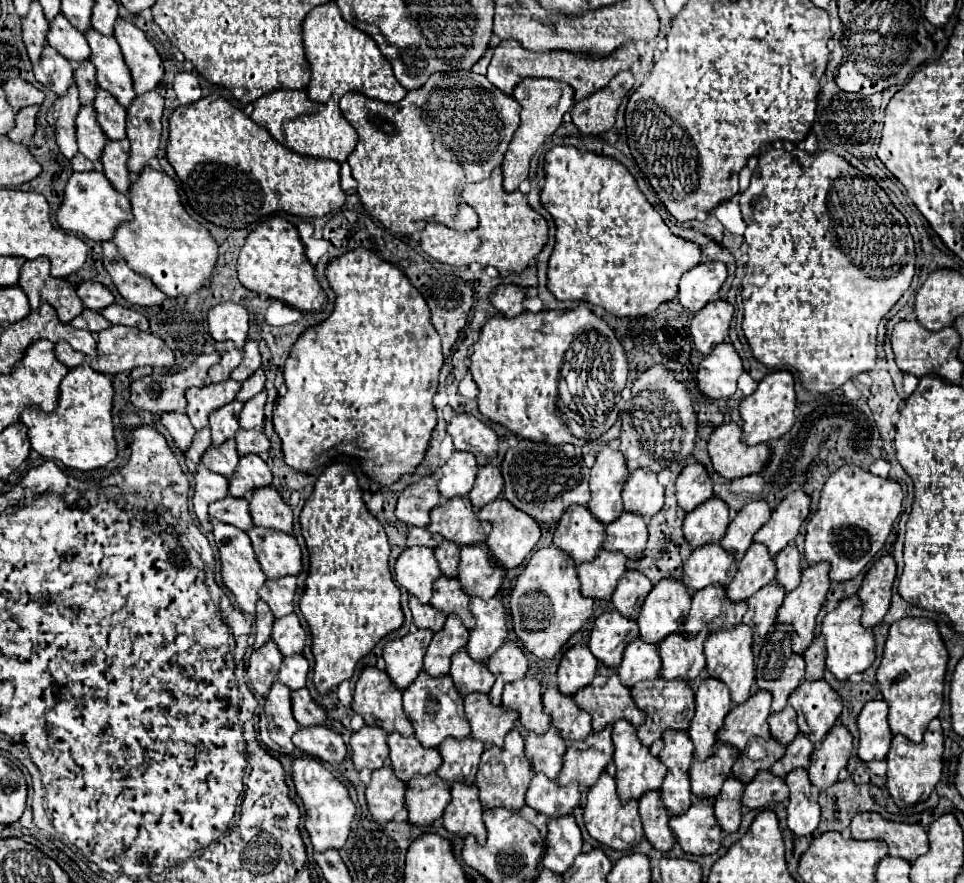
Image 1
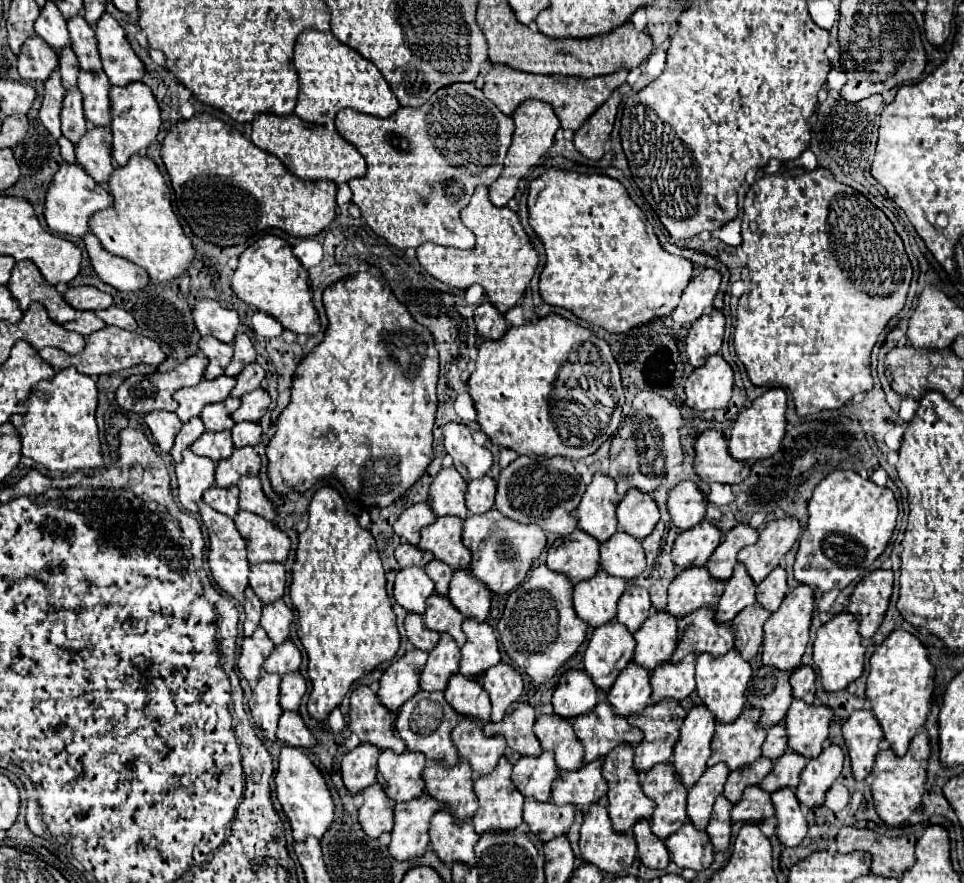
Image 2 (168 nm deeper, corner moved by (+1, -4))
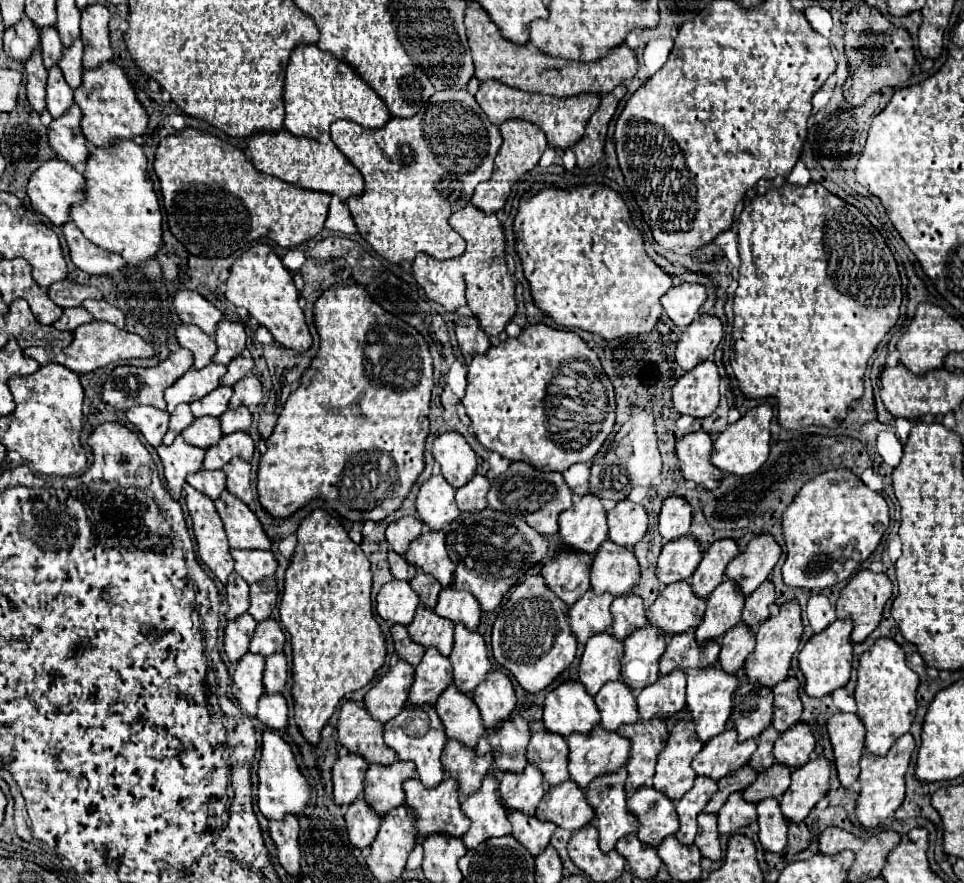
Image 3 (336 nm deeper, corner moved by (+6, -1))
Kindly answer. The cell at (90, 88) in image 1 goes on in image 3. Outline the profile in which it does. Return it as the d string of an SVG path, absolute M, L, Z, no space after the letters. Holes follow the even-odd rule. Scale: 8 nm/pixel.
M43 26L41 28L41 54L43 54L45 68L49 68L49 66L59 62L61 50L63 50L63 44L59 40L57 28L55 26Z

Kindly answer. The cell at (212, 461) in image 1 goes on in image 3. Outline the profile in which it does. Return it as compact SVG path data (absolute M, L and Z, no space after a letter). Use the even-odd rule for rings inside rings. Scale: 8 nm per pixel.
M213 416L195 418L181 434L189 444L203 448L203 450L207 446L213 446L213 442L217 442L223 436L221 426L219 426L219 418L213 418Z

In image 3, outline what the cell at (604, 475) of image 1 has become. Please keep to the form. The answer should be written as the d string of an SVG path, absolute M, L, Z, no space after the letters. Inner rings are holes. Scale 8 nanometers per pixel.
M585 494L571 510L559 514L559 540L569 550L595 554L607 540L607 514L601 500Z

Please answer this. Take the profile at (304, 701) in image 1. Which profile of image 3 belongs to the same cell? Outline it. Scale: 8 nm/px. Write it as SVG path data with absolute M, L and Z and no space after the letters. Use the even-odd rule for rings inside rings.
M271 654L265 658L263 684L269 692L281 692L287 682L287 660L283 654Z

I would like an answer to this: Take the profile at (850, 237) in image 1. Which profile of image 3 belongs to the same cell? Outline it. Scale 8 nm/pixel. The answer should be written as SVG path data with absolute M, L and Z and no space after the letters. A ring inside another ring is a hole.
M811 182L809 186L793 186L783 184L781 188L769 190L765 196L755 196L741 212L739 218L739 256L741 256L741 268L739 268L739 288L735 292L735 322L733 322L733 348L731 348L731 368L735 378L739 380L739 390L749 400L759 398L775 398L777 400L777 422L785 430L801 430L805 426L825 426L825 428L837 428L851 402L859 400L863 396L863 374L867 368L867 362L879 342L885 338L885 334L895 326L899 318L899 306L901 306L901 280L897 272L897 262L883 242L883 236L869 224L869 220L851 204L843 202L841 198L827 192L821 184Z

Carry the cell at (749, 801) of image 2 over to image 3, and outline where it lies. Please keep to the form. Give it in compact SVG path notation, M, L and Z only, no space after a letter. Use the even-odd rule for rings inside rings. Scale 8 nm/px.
M731 794L723 808L717 812L719 818L719 834L731 834L737 828L749 826L757 820L755 804L745 802L741 794Z

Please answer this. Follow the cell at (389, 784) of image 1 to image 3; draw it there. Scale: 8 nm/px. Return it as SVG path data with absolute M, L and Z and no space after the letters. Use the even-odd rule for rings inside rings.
M357 800L347 808L345 824L347 824L349 842L355 848L363 850L375 840L381 818L377 818L377 814L373 814L373 810L369 810L369 806L365 806L365 800Z

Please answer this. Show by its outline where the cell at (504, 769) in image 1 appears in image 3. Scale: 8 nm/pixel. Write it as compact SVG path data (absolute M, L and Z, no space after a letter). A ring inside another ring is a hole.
M487 774L479 792L461 802L461 810L471 820L471 828L463 836L467 850L477 848L483 840L489 840L493 836L511 834L507 810L505 806L501 806L501 798L497 798L497 786L499 782L491 774Z

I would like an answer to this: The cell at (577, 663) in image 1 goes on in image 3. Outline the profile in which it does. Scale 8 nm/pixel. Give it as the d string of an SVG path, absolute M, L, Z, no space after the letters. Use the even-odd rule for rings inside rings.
M565 682L547 694L543 706L545 730L569 736L573 732L589 734L597 722L597 706L579 682Z

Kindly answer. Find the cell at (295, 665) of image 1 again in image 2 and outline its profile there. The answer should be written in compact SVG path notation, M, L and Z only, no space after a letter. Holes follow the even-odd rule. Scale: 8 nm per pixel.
M286 641L286 645L278 645L274 653L266 659L264 671L276 675L288 675L300 671L300 663L302 663L302 655L298 647L292 641Z

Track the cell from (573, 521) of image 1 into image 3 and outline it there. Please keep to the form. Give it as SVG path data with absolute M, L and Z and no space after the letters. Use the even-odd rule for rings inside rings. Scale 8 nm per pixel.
M563 550L557 558L551 558L543 564L541 576L547 588L571 606L589 590L591 562L591 554L569 554Z

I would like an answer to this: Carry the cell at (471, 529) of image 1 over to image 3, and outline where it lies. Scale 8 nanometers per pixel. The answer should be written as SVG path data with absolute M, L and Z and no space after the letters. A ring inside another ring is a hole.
M443 532L421 534L421 538L409 546L405 560L423 574L433 576L443 588L453 584L453 562L447 556Z

